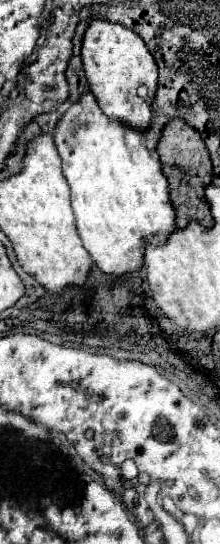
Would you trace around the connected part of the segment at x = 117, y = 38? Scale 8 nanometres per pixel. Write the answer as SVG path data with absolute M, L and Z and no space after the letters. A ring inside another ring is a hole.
M99 16L89 22L83 34L81 58L91 92L95 94L101 110L113 118L125 120L125 124L145 130L151 122L151 100L157 88L157 64L151 52L147 50L143 38L135 34L131 28ZM141 82L145 82L149 88L147 100L139 98L137 94L137 86Z

